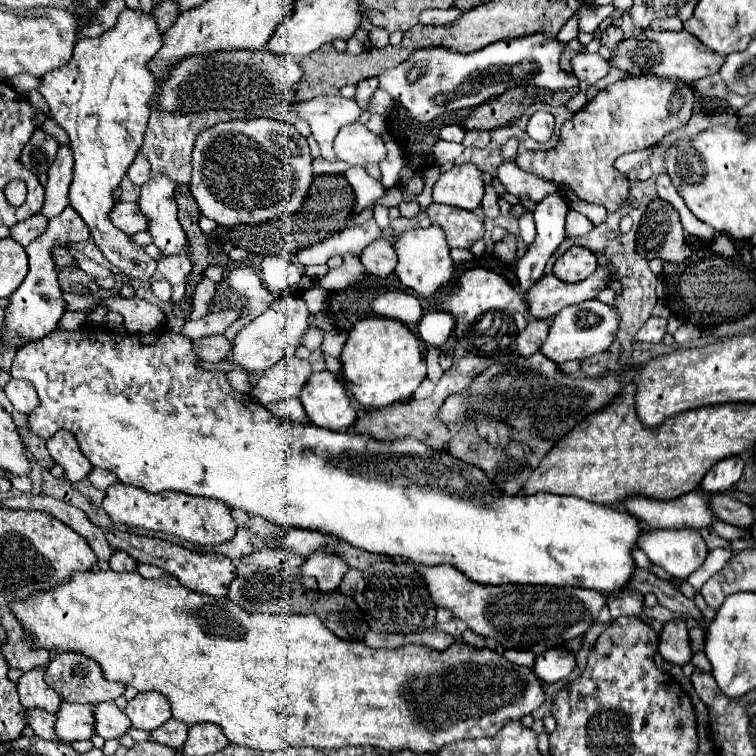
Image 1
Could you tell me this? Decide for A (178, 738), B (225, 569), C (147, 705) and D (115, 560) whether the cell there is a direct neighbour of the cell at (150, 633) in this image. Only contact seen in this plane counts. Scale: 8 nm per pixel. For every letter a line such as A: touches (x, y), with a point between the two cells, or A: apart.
A: touches (180, 721)
B: touches (194, 589)
C: touches (161, 695)
D: touches (122, 571)

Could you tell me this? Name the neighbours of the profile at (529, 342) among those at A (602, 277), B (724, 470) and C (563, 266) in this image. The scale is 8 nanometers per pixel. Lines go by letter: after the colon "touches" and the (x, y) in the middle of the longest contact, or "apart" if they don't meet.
A: touches (540, 318)
B: apart
C: apart

